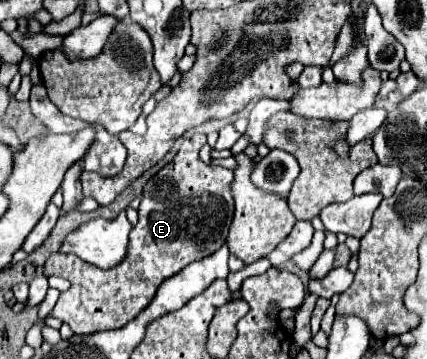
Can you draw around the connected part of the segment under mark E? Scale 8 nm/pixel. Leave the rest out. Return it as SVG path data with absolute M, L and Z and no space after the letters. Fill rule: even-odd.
M193 134L181 144L175 158L147 180L139 206L139 222L131 232L129 254L123 264L101 270L87 266L75 254L53 252L49 256L45 276L61 276L71 282L71 288L61 292L49 318L59 318L69 324L75 334L121 328L121 324L127 324L147 308L163 280L223 246L235 208L231 194L233 170L203 164L199 150L205 142L205 134ZM87 272L91 272L91 280L87 280Z

